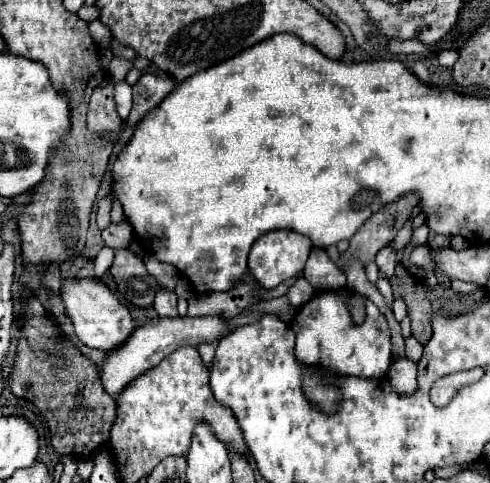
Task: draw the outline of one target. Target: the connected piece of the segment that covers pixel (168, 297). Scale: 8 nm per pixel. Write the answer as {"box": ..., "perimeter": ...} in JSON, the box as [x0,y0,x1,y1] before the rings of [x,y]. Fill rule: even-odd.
{"box":[154,288,178,316],"perimeter":[[[160,288],[156,292],[156,300],[154,300],[154,310],[158,312],[158,316],[176,316],[176,302],[178,296],[172,290],[164,290]]]}

